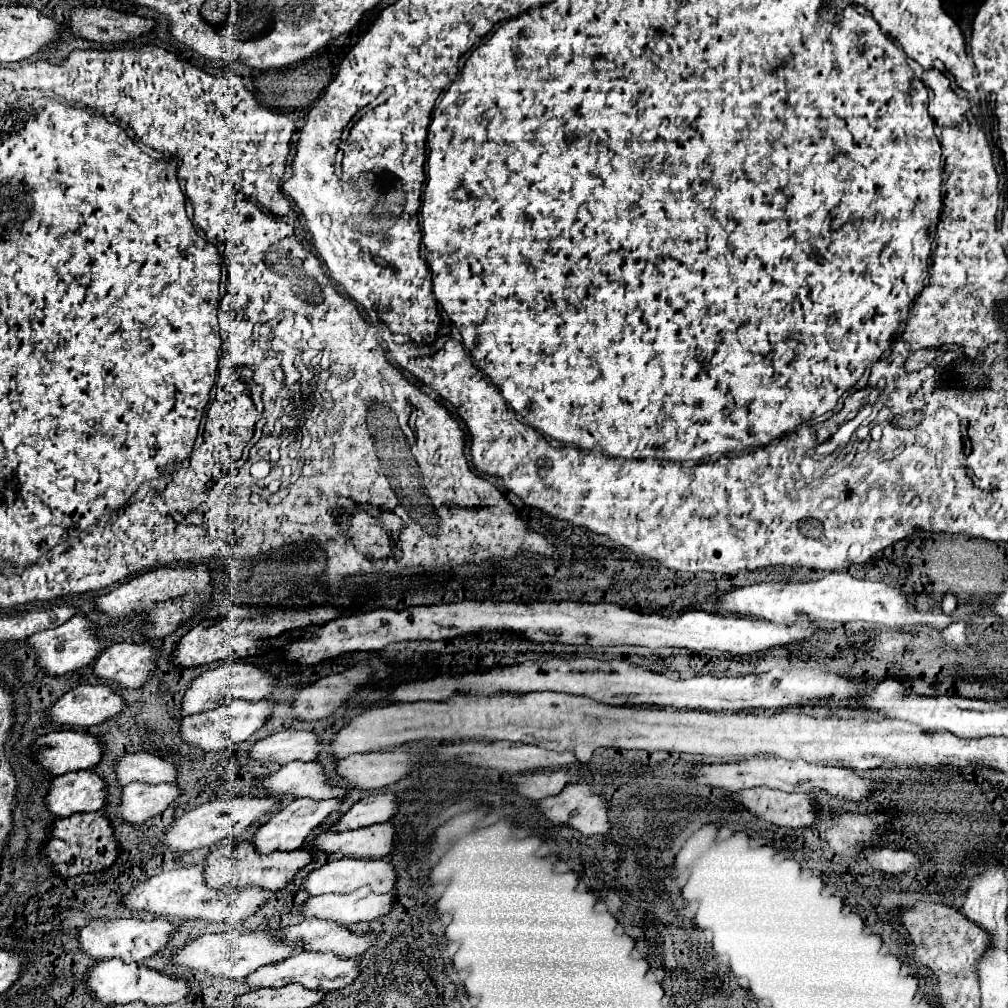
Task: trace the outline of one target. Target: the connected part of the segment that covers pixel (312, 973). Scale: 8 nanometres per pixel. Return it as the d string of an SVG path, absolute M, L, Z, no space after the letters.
M301 951L293 955L293 959L287 959L285 963L277 963L277 967L261 967L261 971L255 971L245 979L251 987L283 987L289 983L299 983L303 987L323 987L325 991L331 989L341 989L351 985L357 975L361 973L359 969L359 957L339 957L333 953L317 953L317 951Z

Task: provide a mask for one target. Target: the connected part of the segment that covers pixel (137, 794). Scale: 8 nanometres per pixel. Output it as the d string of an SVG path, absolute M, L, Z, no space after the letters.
M129 783L123 787L119 815L129 823L145 823L147 819L163 813L179 795L181 787L177 783Z

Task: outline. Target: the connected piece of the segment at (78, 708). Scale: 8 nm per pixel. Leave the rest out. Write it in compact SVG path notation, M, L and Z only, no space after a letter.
M83 685L67 691L53 707L49 717L57 725L91 727L127 709L127 701L111 685Z

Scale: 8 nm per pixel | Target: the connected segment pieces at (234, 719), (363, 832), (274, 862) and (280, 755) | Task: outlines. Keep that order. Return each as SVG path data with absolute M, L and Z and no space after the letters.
M229 699L225 705L215 707L211 711L203 711L197 715L189 715L181 721L181 735L187 743L197 745L205 751L227 749L235 743L247 741L261 725L265 725L273 715L273 701L245 701L245 699Z
M385 821L343 833L323 833L315 839L315 845L327 853L339 853L343 857L377 859L397 849L395 835L393 823Z
M245 841L235 847L221 847L209 853L209 857L205 859L205 877L207 877L209 887L233 885L233 877L235 877L241 883L241 887L245 887L245 883L257 883L259 887L277 891L277 889L287 887L287 883L297 875L297 871L301 871L311 861L313 861L313 855L307 849L295 849L289 853L271 851L271 853L261 855L255 851L255 845L251 841Z
M279 731L263 741L257 741L253 745L253 751L251 751L251 757L261 761L261 763L279 763L279 765L287 765L291 761L315 761L319 759L319 753L321 753L321 739L311 733L311 731Z

